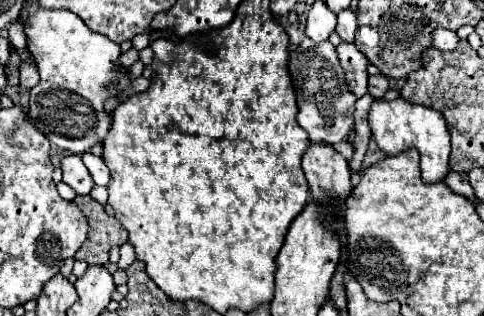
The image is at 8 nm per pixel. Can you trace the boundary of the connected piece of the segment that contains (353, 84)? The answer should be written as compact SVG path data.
M341 42L337 46L339 52L339 60L343 64L343 70L347 72L347 84L351 88L351 92L355 92L355 96L363 96L367 94L367 56L363 52L357 50L355 42Z

